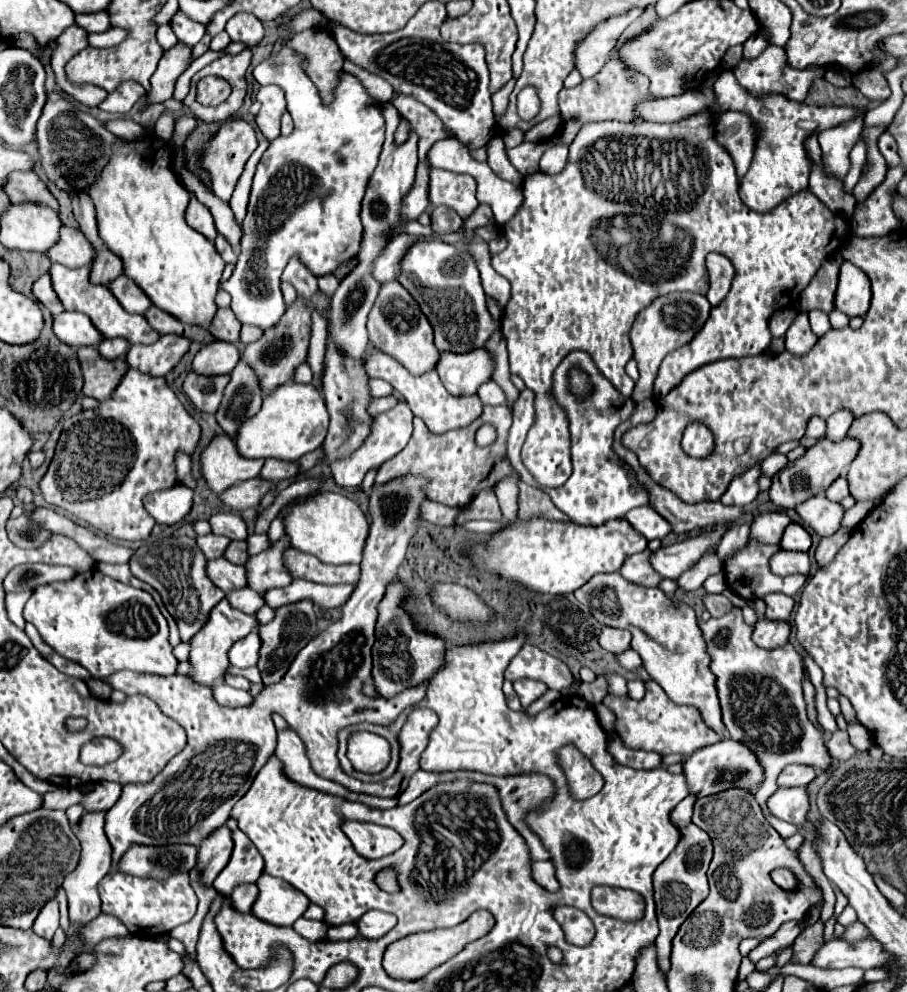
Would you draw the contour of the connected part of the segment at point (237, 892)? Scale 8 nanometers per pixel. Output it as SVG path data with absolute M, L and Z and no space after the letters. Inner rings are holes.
M239 884L233 892L231 892L231 906L241 912L241 914L247 914L257 898L257 886L255 884Z

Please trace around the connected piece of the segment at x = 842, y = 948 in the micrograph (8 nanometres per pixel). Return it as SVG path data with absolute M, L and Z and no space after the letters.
M875 938L863 940L859 944L847 944L843 940L823 944L813 956L811 964L817 968L849 968L857 966L869 970L873 966L885 966L889 956L881 950L881 944Z

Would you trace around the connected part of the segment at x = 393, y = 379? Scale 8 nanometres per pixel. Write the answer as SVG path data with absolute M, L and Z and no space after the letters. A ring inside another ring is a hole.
M371 346L365 350L363 364L365 364L367 376L369 378L381 378L381 380L389 382L395 388L395 392L407 400L413 414L419 416L433 434L443 434L443 432L449 432L453 428L467 426L469 422L473 422L475 418L481 416L479 396L475 396L475 394L473 396L451 396L445 390L445 386L441 384L435 370L429 370L429 372L421 374L421 376L413 376L395 358L391 358L389 354L385 354L385 352L377 350L377 348L371 348Z

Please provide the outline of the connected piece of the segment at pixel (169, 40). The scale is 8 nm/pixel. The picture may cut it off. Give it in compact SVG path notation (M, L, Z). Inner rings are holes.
M170 24L159 26L156 32L156 36L157 36L157 41L164 50L170 49L178 41Z

